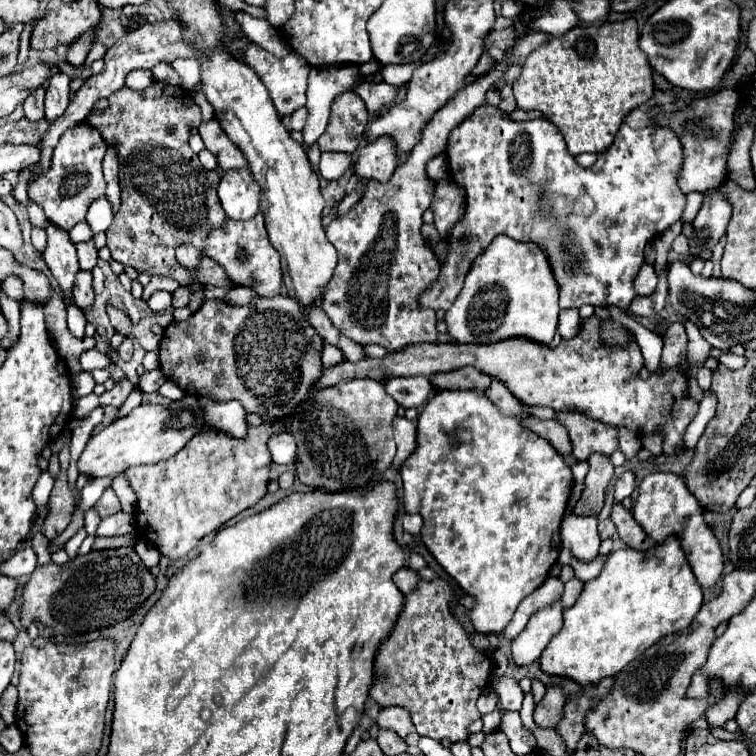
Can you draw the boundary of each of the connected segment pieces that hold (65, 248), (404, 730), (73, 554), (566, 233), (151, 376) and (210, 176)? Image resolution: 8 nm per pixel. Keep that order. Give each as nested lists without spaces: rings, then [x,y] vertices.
[[[49,224],[45,230],[47,230],[47,236],[49,236],[49,244],[43,250],[45,264],[49,266],[53,278],[57,280],[65,300],[71,300],[75,274],[79,272],[75,244],[69,240],[69,232],[63,232],[55,224]]]
[[[381,708],[375,722],[379,728],[393,730],[397,736],[401,736],[407,742],[407,746],[417,746],[419,734],[411,722],[409,712],[401,710],[401,708]]]
[[[81,528],[81,530],[65,544],[65,552],[67,552],[69,560],[75,560],[75,558],[77,558],[77,550],[79,550],[81,542],[85,540],[85,536],[87,536],[87,532],[85,532],[85,528]]]
[[[481,106],[479,110],[475,110],[467,120],[463,120],[449,136],[447,140],[447,158],[449,158],[449,166],[451,166],[451,178],[465,190],[465,214],[463,218],[455,224],[455,228],[451,230],[451,234],[445,238],[447,246],[449,246],[449,254],[447,258],[443,260],[441,264],[441,272],[437,276],[435,282],[431,282],[429,290],[425,290],[425,294],[419,296],[419,308],[431,308],[431,310],[449,310],[451,304],[455,302],[455,298],[459,296],[461,288],[463,288],[463,282],[465,282],[465,276],[471,268],[471,264],[475,262],[475,258],[479,258],[479,254],[483,254],[483,250],[487,250],[487,246],[493,242],[495,236],[499,234],[505,234],[509,238],[515,238],[517,242],[535,242],[541,250],[545,250],[547,254],[547,260],[551,264],[551,270],[553,270],[553,276],[557,280],[557,286],[559,286],[559,306],[561,308],[579,308],[583,304],[591,304],[591,306],[617,306],[621,308],[623,312],[629,310],[631,306],[631,300],[635,298],[635,290],[633,290],[633,278],[635,274],[639,272],[641,264],[643,264],[643,250],[645,246],[657,238],[657,234],[661,234],[665,228],[673,226],[679,218],[681,218],[681,212],[685,208],[685,194],[681,192],[681,188],[677,186],[677,176],[679,176],[679,168],[683,164],[683,148],[681,148],[681,142],[677,138],[677,134],[673,130],[667,130],[667,128],[655,128],[655,126],[647,126],[643,130],[635,130],[627,124],[621,126],[621,130],[617,132],[615,136],[615,142],[613,146],[599,154],[597,156],[597,162],[591,166],[591,168],[581,168],[573,156],[569,156],[567,148],[565,148],[565,142],[563,142],[563,136],[561,132],[549,122],[549,120],[543,120],[543,118],[537,118],[537,120],[527,120],[527,122],[513,122],[509,120],[501,110],[493,108],[493,106]]]
[[[157,368],[157,370],[145,371],[139,377],[139,388],[142,392],[155,392],[161,388],[161,384],[167,380],[167,376]]]
[[[153,82],[147,90],[135,92],[129,88],[121,88],[111,94],[109,108],[103,112],[93,112],[87,118],[89,126],[95,126],[103,140],[109,146],[117,148],[119,156],[119,184],[121,184],[121,210],[115,214],[113,224],[107,228],[107,246],[111,250],[111,258],[137,268],[137,272],[171,276],[179,284],[187,286],[191,276],[185,268],[175,260],[175,250],[179,246],[197,246],[203,248],[207,234],[213,226],[223,226],[225,212],[221,208],[217,196],[219,174],[203,170],[197,154],[189,146],[189,130],[201,124],[201,108],[189,96],[191,92],[165,84]]]

